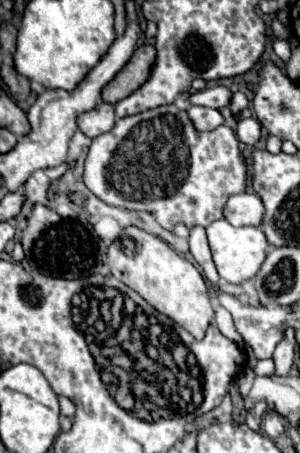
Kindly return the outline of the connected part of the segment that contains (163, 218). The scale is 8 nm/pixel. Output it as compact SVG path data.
M168 104L120 118L110 132L94 138L84 162L84 184L96 198L110 206L150 212L166 230L174 230L178 222L192 228L194 224L208 226L210 222L220 220L228 196L244 192L246 164L232 128L220 126L212 132L196 132L188 114L174 104Z

